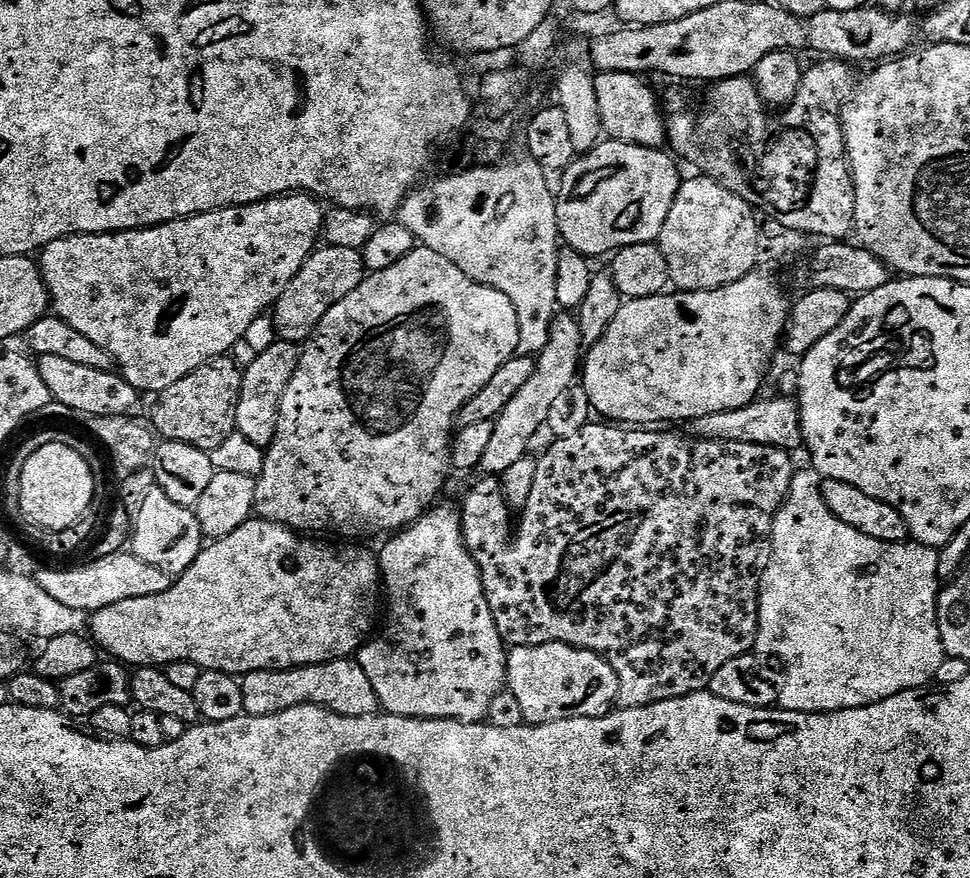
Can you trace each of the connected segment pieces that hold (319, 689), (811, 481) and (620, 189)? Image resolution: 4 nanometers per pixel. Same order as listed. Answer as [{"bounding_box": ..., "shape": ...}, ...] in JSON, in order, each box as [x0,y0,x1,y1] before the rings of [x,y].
[{"bounding_box":[240,659,381,718],"shape":[[[355,659],[335,660],[325,664],[307,664],[304,668],[287,668],[281,672],[258,670],[247,672],[240,680],[242,706],[250,716],[269,716],[294,706],[313,704],[339,716],[362,718],[375,716],[381,711],[378,694],[366,678],[366,670]]]},{"bounding_box":[755,471,945,712],"shape":[[[797,471],[792,477],[788,496],[772,527],[772,557],[760,580],[760,632],[756,635],[755,651],[761,657],[777,656],[784,663],[784,685],[781,683],[778,688],[779,707],[785,712],[841,712],[894,698],[894,694],[906,690],[928,688],[935,681],[938,668],[945,660],[936,621],[936,599],[940,593],[940,552],[935,548],[928,548],[925,544],[887,544],[874,538],[866,538],[866,534],[858,534],[854,526],[846,526],[846,522],[830,514],[830,506],[826,506],[822,498],[821,477],[817,476],[815,471],[807,471]]]},{"bounding_box":[556,138,682,258],"shape":[[[611,138],[583,153],[559,177],[561,180],[560,192],[558,188],[556,196],[556,221],[561,241],[573,248],[579,256],[589,258],[607,257],[626,246],[657,243],[662,234],[662,226],[670,214],[670,206],[674,206],[676,191],[682,183],[682,175],[680,176],[675,163],[677,161],[667,151],[642,148],[637,144],[627,144]]]}]

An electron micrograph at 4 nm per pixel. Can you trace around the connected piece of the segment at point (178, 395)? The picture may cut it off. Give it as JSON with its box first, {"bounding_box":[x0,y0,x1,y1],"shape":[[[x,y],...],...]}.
{"bounding_box":[150,358,243,452],"shape":[[[221,358],[211,364],[203,364],[198,370],[186,374],[186,378],[174,382],[174,386],[170,386],[155,397],[156,405],[152,408],[150,424],[157,437],[161,441],[186,442],[186,446],[198,446],[198,450],[212,452],[214,446],[220,445],[225,438],[230,438],[230,434],[236,431],[238,398],[242,394],[243,377],[241,365],[236,365],[232,358]]]}

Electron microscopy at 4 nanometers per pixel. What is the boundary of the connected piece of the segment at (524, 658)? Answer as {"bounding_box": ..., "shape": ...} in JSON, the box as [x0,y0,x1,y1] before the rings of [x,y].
{"bounding_box":[507,644,620,725],"shape":[[[569,644],[522,646],[508,652],[507,691],[518,698],[525,725],[562,722],[566,718],[602,718],[620,698],[614,666],[590,650]]]}

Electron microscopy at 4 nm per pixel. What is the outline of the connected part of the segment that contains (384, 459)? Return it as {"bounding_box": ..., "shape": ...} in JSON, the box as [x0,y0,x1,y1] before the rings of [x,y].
{"bounding_box":[255,246,520,542],"shape":[[[416,246],[412,252],[406,254],[404,258],[398,259],[394,266],[389,266],[386,270],[378,270],[371,274],[365,275],[364,281],[361,282],[354,290],[350,290],[350,294],[346,294],[346,298],[342,298],[342,302],[338,302],[334,306],[330,306],[330,310],[326,314],[326,318],[322,318],[322,322],[317,326],[309,340],[303,345],[300,361],[298,362],[298,370],[294,370],[294,378],[290,378],[290,386],[286,386],[286,394],[282,394],[282,402],[280,403],[280,413],[278,414],[278,430],[274,442],[265,451],[266,466],[262,466],[262,474],[256,481],[256,506],[255,515],[261,520],[269,520],[274,524],[281,524],[284,528],[290,528],[294,532],[301,534],[316,534],[312,532],[329,532],[332,536],[345,536],[348,542],[364,542],[367,536],[380,536],[385,534],[395,534],[408,527],[409,524],[416,523],[425,512],[429,511],[437,503],[436,495],[440,492],[440,487],[444,484],[444,479],[450,473],[450,445],[454,439],[454,425],[456,416],[462,410],[462,406],[466,406],[466,402],[470,402],[470,398],[474,398],[478,394],[478,390],[482,390],[482,386],[486,386],[486,382],[490,382],[490,378],[494,378],[494,374],[498,374],[498,370],[504,363],[511,360],[518,353],[518,342],[520,341],[520,331],[518,330],[518,310],[514,310],[514,302],[510,302],[510,298],[506,298],[506,294],[502,294],[502,290],[494,290],[485,284],[474,282],[466,274],[462,274],[462,270],[458,270],[458,266],[454,266],[454,262],[450,262],[450,258],[442,258],[442,254],[434,254],[434,250],[423,246]]]}

